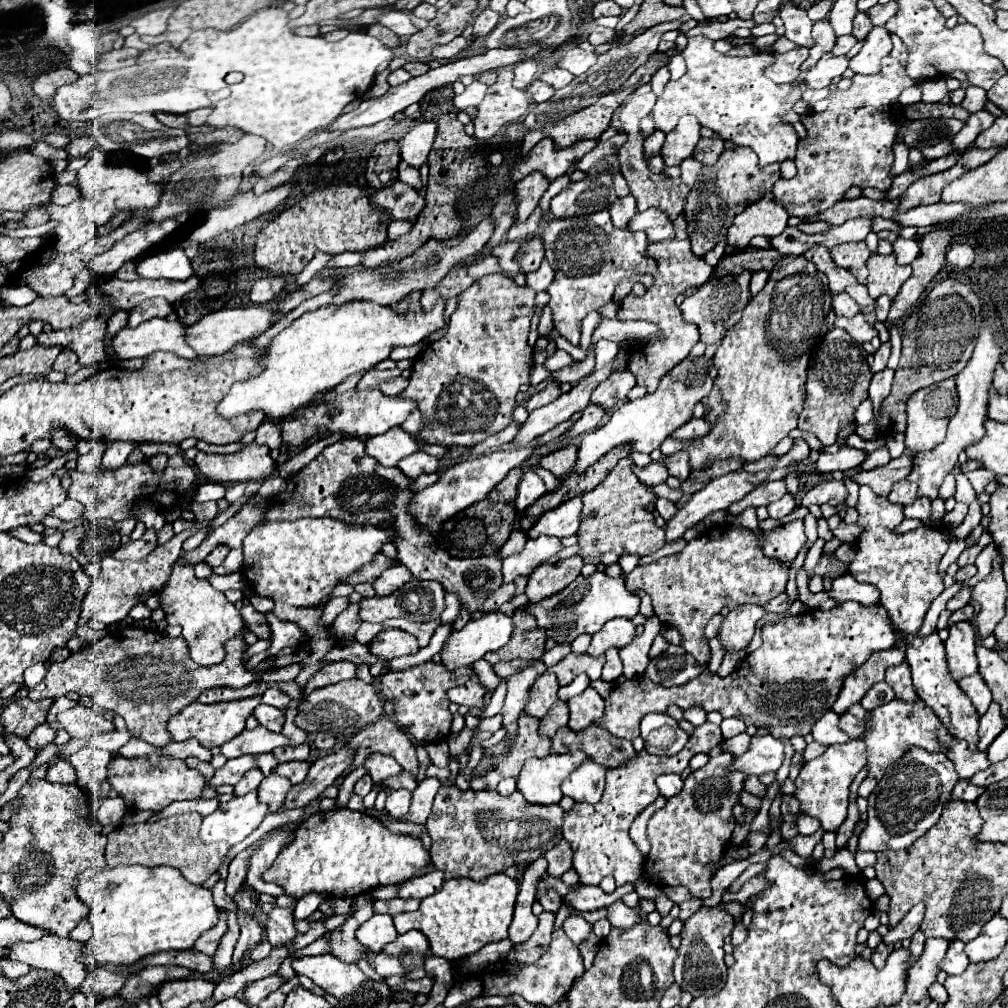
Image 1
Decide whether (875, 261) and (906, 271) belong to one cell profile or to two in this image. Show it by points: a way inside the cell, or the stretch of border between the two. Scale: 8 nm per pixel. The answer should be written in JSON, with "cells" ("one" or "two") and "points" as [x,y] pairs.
{"cells":"one","points":[[897,277]]}

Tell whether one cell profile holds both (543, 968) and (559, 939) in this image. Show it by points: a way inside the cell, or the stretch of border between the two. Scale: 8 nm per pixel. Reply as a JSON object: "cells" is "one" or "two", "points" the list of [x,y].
{"cells":"one","points":[[545,972]]}

